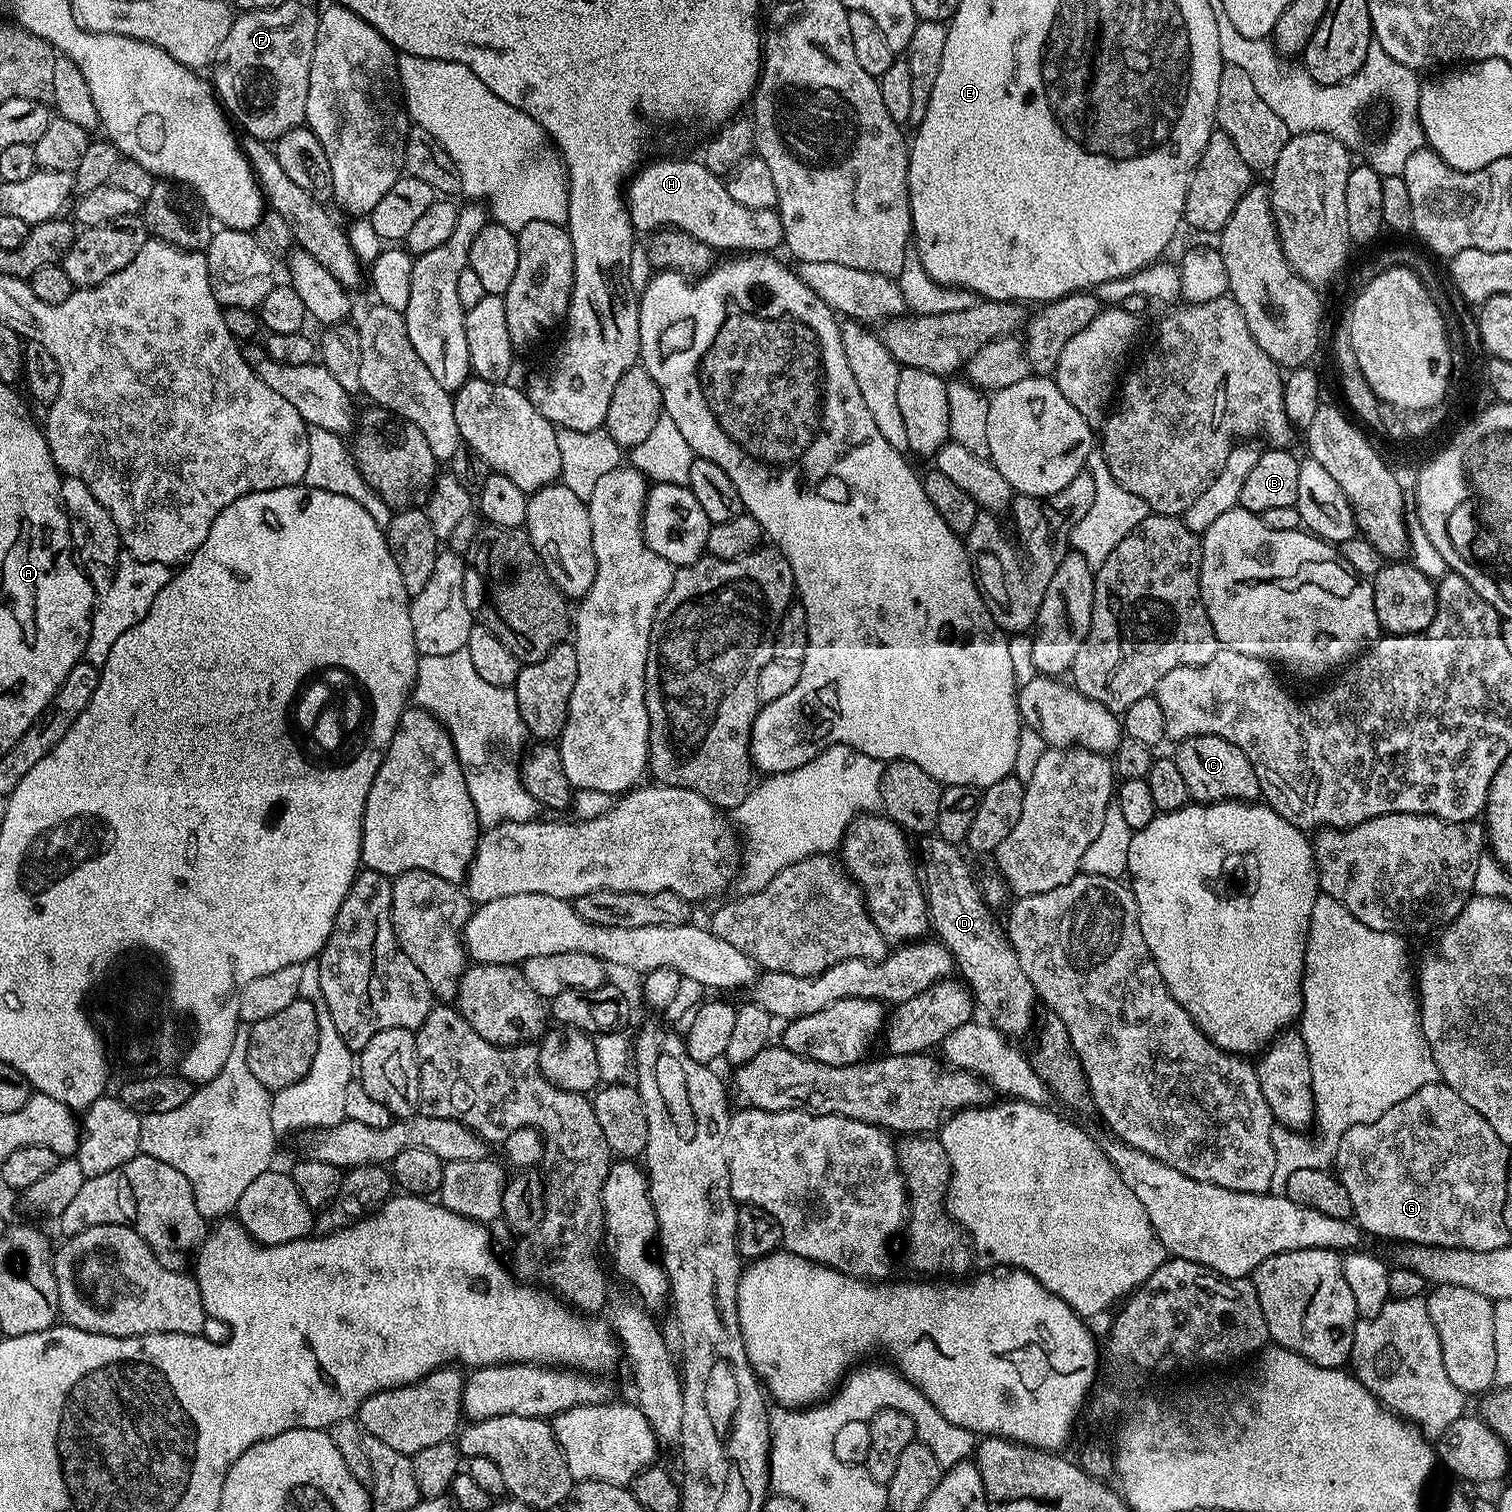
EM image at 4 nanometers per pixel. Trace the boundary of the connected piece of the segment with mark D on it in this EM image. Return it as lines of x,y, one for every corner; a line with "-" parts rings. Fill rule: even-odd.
935,834
925,835
921,840
924,841
920,848
918,844
918,879
924,885
924,897
928,900
931,931
952,953
955,967
961,972
959,975
966,981
975,1003
984,1007
992,1027
1009,1038
1024,1036
1027,1032
1029,1035
1038,1016
1036,991
1022,971
1005,929
996,925
993,909
982,892
980,896
971,870
964,865
961,849

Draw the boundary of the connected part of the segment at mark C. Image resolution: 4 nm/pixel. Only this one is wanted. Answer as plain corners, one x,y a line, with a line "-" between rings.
1188,736
1175,745
1174,759
1186,781
1189,797
1198,804
1218,804
1222,800
1256,802
1261,799
1258,774
1250,766
1250,758
1226,738
1217,736

